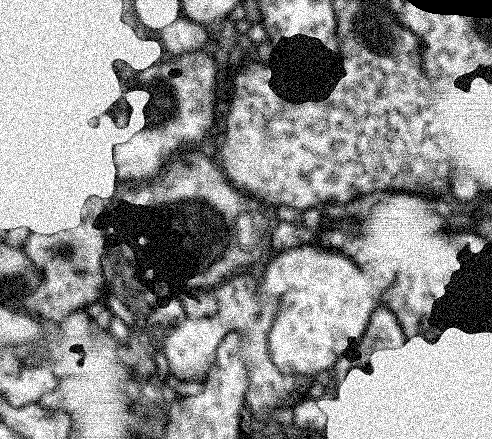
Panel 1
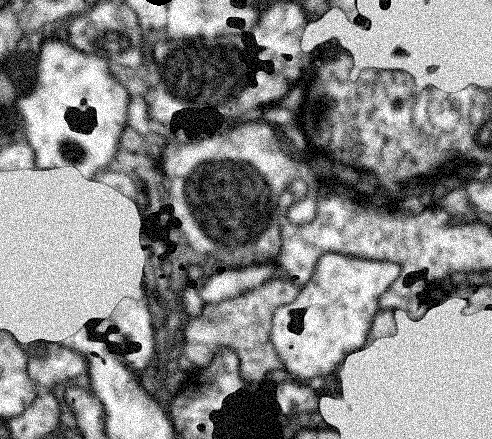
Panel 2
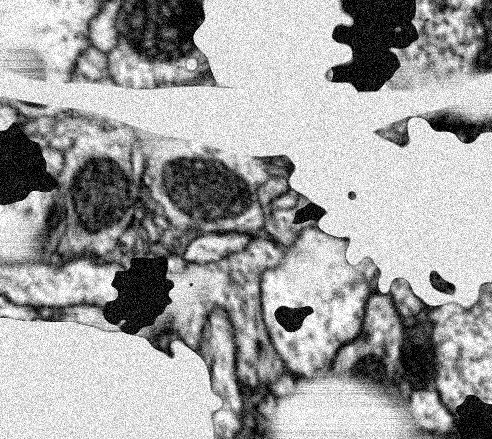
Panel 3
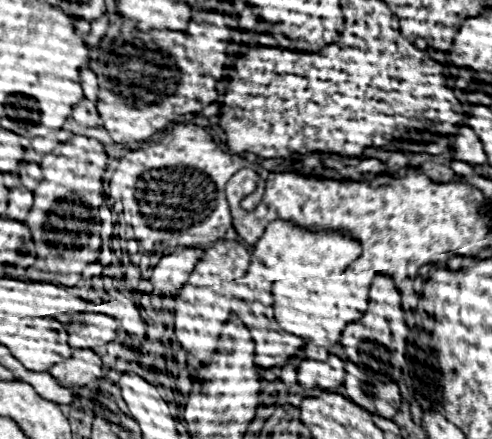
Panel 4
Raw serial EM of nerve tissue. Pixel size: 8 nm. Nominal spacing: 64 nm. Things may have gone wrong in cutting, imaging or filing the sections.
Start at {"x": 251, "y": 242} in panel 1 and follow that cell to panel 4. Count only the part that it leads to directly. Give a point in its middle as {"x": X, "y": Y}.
{"x": 407, "y": 223}

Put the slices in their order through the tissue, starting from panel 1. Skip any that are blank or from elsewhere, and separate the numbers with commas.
1, 4, 3, 2

